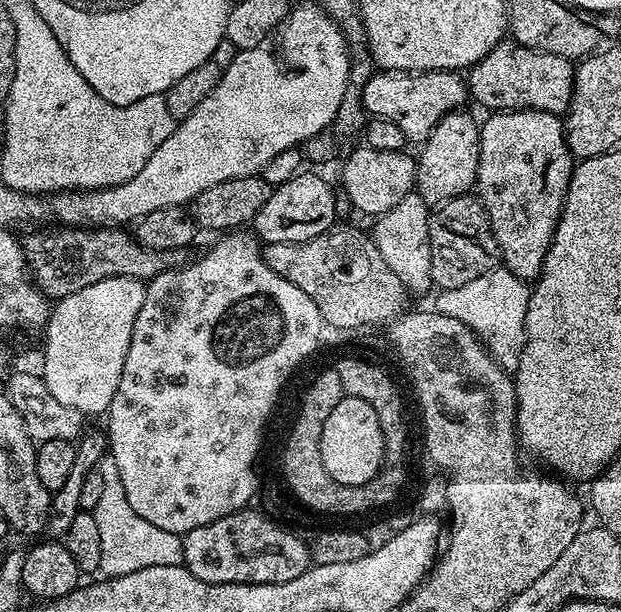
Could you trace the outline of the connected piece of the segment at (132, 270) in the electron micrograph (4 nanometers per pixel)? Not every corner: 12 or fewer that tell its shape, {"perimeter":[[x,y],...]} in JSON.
{"perimeter":[[54,226],[21,241],[42,295],[149,282],[185,251],[140,246],[121,227]]}

